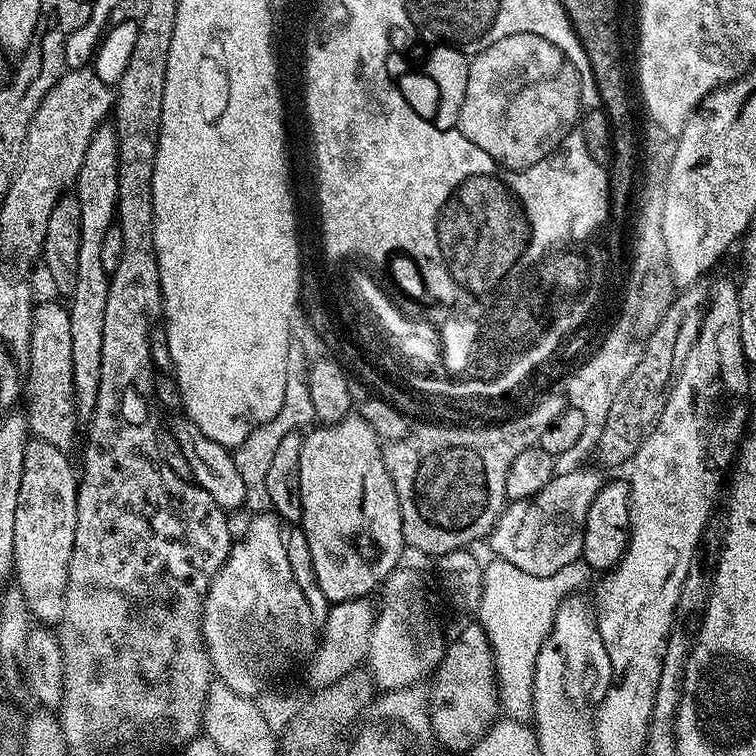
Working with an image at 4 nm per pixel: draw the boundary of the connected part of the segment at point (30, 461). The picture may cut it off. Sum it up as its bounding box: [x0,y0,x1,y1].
[14,438,78,626]

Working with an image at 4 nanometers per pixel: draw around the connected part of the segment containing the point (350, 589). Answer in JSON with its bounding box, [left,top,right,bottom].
[300,414,406,602]

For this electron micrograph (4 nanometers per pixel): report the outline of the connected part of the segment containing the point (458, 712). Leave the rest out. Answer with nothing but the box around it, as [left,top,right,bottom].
[428,622,501,754]

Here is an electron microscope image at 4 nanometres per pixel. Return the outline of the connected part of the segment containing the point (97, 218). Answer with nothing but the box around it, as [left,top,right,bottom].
[66,123,118,422]

